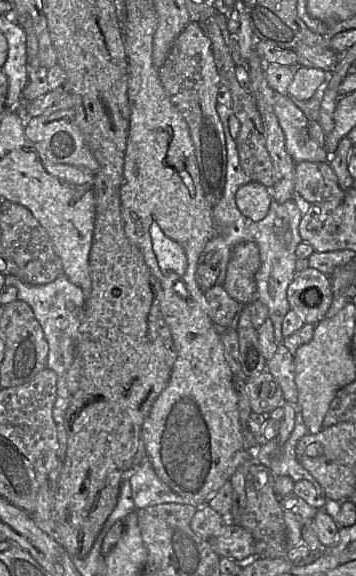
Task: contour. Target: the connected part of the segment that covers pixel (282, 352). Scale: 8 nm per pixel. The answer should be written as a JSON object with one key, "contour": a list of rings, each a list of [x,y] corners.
{"contour":[[[282,343],[278,344],[274,356],[266,361],[265,369],[279,382],[283,400],[297,406],[298,391],[295,384],[294,357]]]}

